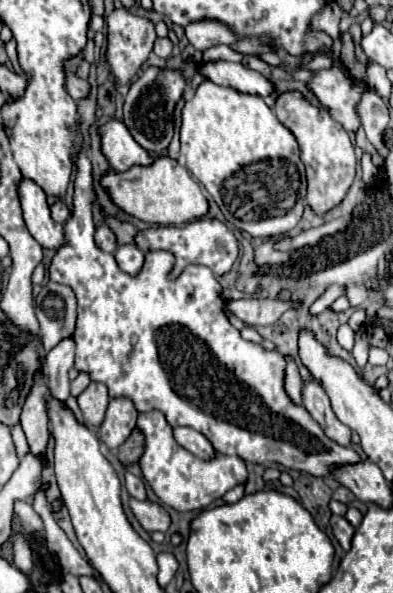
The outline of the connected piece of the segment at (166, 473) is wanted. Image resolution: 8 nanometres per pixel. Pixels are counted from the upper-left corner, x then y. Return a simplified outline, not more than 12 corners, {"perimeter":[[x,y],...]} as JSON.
{"perimeter":[[159,410],[139,414],[139,466],[165,506],[203,510],[247,482],[245,460],[193,456]]}

